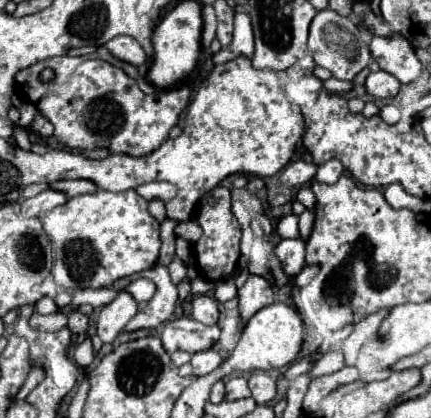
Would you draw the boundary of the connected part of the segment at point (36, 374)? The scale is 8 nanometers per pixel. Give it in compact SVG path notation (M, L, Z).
M32 367L32 371L30 371L30 375L28 375L28 379L26 379L26 383L22 385L22 389L20 389L20 393L16 395L16 399L26 399L28 397L28 393L40 383L44 379L44 369L42 367Z

